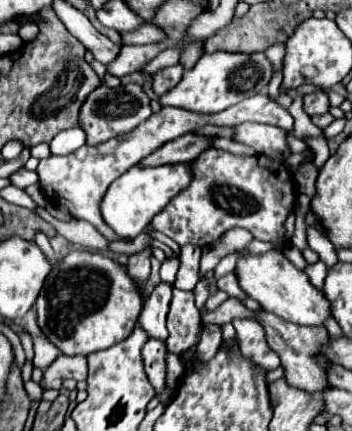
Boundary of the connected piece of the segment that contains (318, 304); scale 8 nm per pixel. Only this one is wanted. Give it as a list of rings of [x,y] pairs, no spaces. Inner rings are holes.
[[[268,251],[264,255],[244,255],[236,263],[236,275],[240,279],[240,287],[248,291],[248,295],[260,301],[264,311],[270,311],[290,323],[306,325],[306,327],[324,327],[324,323],[332,317],[332,303],[324,295],[324,291],[316,289],[308,275],[298,271],[280,251]]]

